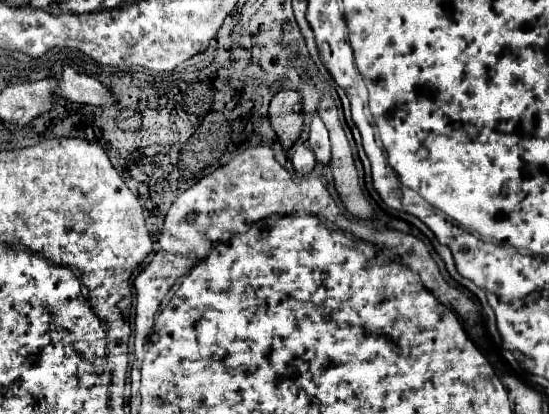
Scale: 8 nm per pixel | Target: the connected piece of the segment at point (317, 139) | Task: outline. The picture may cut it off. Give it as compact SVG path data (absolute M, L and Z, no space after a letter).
M317 113L313 115L313 121L309 125L309 145L315 151L317 161L329 163L329 159L331 159L329 135L327 135L327 127L323 125L323 121L321 121L321 117Z

